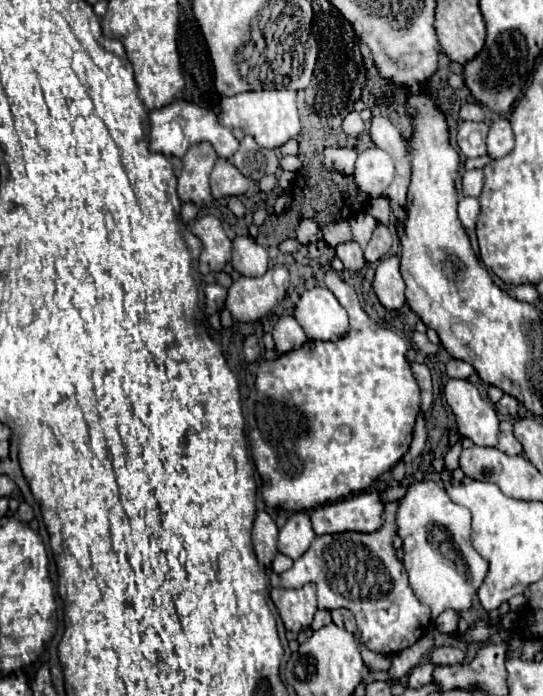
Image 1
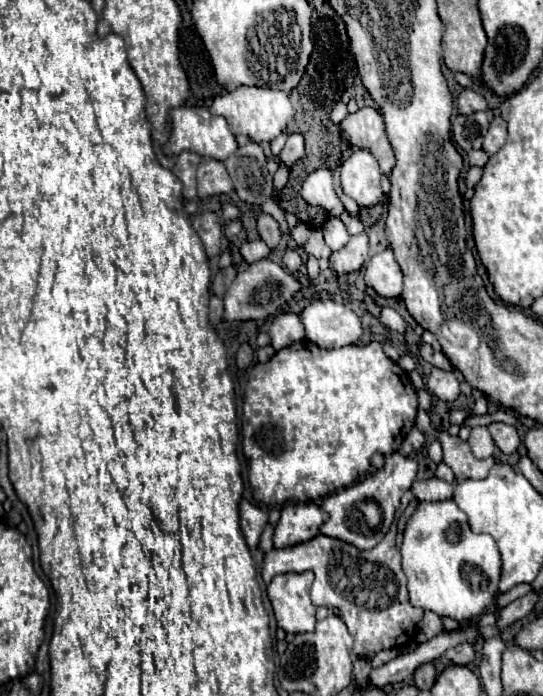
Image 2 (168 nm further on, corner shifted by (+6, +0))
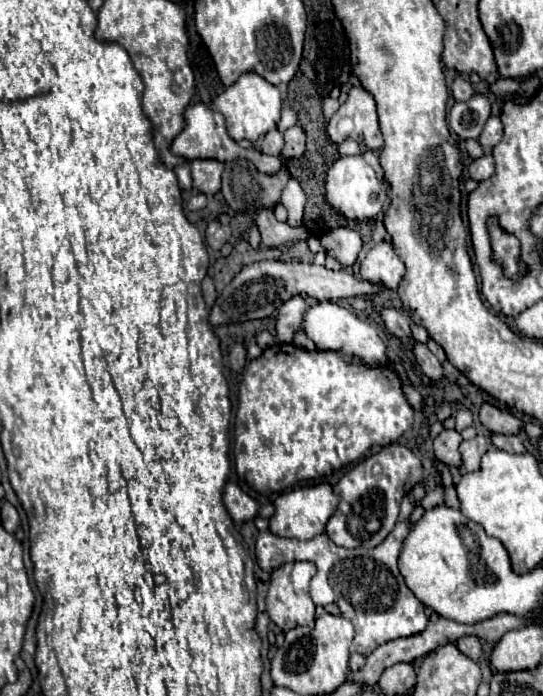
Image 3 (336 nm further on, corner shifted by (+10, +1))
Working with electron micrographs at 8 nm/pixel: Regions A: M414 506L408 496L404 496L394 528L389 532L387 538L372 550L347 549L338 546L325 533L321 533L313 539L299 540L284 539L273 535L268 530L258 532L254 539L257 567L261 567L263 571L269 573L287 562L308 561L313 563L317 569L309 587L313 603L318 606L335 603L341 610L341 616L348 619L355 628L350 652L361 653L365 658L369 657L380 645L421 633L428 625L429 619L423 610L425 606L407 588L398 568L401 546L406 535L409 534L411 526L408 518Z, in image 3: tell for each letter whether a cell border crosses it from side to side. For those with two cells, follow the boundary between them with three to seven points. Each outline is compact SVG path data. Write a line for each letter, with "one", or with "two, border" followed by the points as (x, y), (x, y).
A: one

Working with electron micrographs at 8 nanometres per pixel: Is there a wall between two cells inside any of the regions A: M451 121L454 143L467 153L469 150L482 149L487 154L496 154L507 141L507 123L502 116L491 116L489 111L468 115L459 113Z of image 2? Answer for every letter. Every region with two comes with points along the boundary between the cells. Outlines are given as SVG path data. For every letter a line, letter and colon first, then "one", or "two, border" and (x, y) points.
A: two, border (491, 116), (489, 125), (483, 135), (482, 148)

